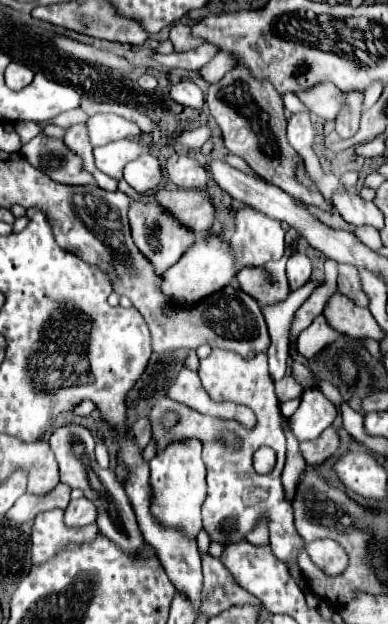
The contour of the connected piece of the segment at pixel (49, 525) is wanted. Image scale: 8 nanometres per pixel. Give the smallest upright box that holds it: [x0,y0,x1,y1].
[31,509,99,563]

